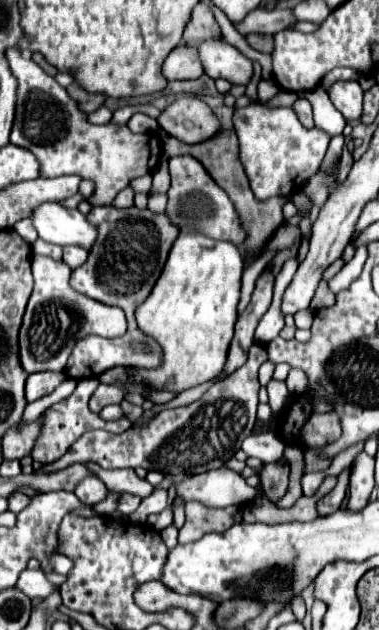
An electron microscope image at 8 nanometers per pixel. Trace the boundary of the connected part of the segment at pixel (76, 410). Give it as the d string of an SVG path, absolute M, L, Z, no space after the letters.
M83 378L83 380L79 380L79 382L77 382L77 388L73 390L73 394L71 394L69 398L57 402L57 404L53 404L51 408L45 410L43 422L41 422L41 434L39 434L39 438L35 440L35 446L31 448L33 460L37 460L37 462L41 462L41 464L51 464L51 462L59 460L59 458L71 448L71 444L73 444L75 440L79 440L79 438L81 438L85 432L89 432L89 430L103 428L103 430L107 430L107 432L121 434L121 432L125 432L125 430L129 428L129 420L125 420L125 418L113 420L113 422L105 422L105 420L99 418L99 414L95 414L95 412L89 410L89 398L91 398L91 394L95 392L97 382L99 382L97 378Z

